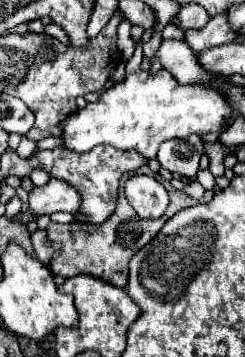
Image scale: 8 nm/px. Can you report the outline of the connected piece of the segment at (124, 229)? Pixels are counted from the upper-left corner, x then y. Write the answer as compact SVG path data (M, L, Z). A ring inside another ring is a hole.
M167 183L167 191L169 191L169 207L163 213L163 217L159 217L157 221L147 221L141 219L139 215L135 215L133 207L129 205L129 201L123 195L123 185L119 191L119 199L117 199L117 207L115 213L99 227L95 229L95 225L87 225L81 221L73 221L69 225L61 225L61 223L49 223L47 231L47 239L51 241L53 247L53 259L47 263L49 271L61 277L75 277L75 275L93 275L97 279L103 279L107 283L113 283L115 287L125 287L127 285L127 275L129 275L129 259L141 249L145 247L165 225L167 219L171 219L177 211L185 209L185 207L193 207L198 203L208 203L214 196L212 190L206 190L201 201L189 197L183 191L177 191L173 185Z

